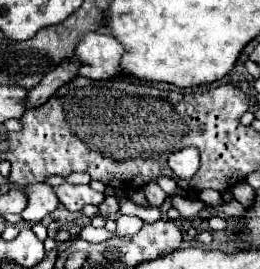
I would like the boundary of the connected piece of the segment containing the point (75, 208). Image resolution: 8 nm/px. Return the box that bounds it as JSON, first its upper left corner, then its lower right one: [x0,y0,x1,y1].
[55,182,105,212]

